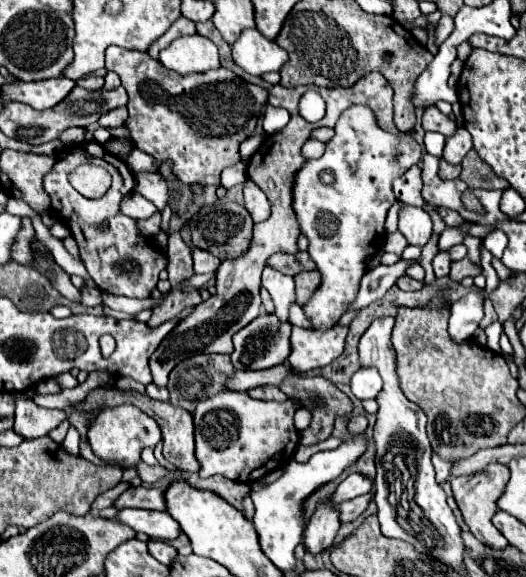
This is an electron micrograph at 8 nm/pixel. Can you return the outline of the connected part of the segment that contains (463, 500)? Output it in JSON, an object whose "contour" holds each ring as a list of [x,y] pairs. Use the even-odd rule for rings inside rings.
{"contour":[[[488,464],[482,472],[476,472],[476,474],[470,474],[470,476],[454,476],[450,478],[450,484],[452,484],[452,492],[454,492],[454,498],[458,502],[458,508],[462,512],[462,518],[466,522],[466,526],[470,528],[470,532],[480,540],[484,542],[486,546],[492,546],[492,548],[498,548],[498,550],[504,550],[508,546],[506,538],[498,532],[498,528],[492,524],[492,516],[496,514],[498,510],[498,498],[502,496],[502,490],[504,490],[504,484],[508,482],[510,478],[510,470],[508,466],[504,464]]]}

